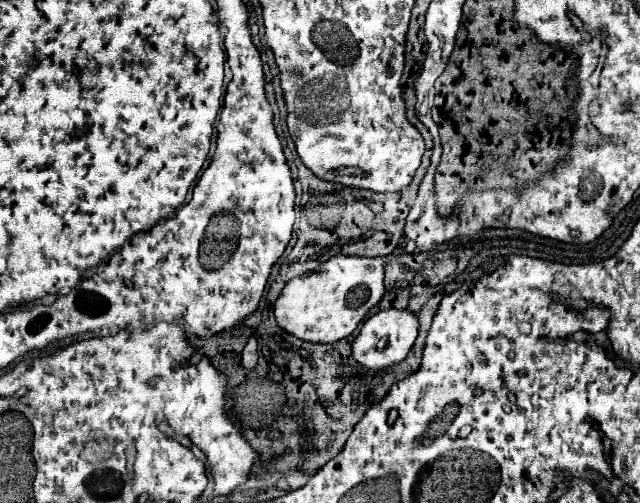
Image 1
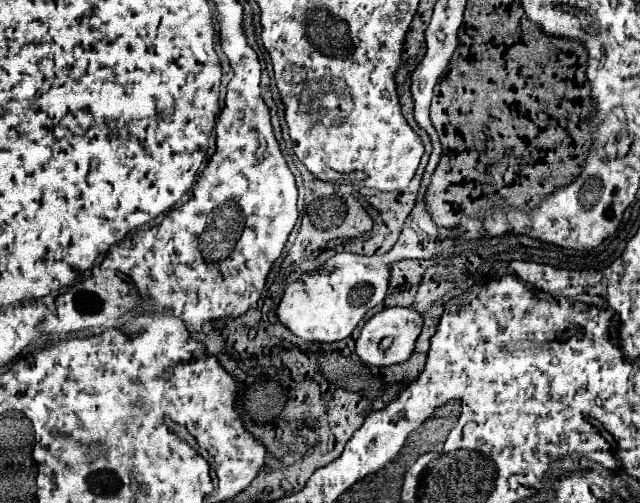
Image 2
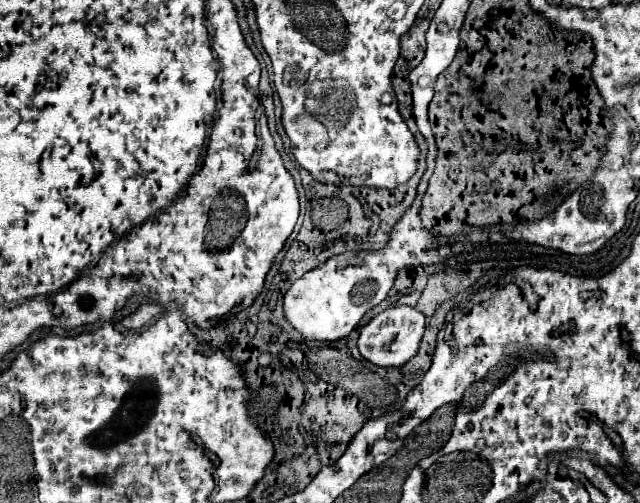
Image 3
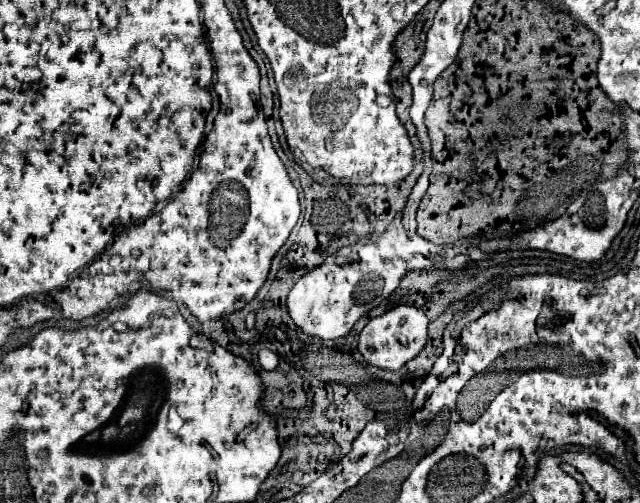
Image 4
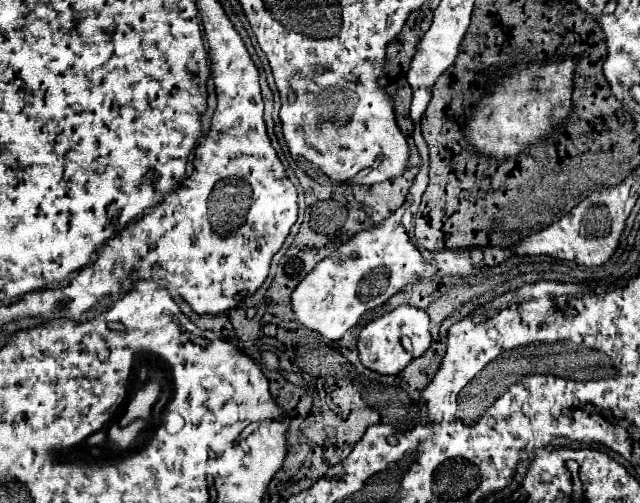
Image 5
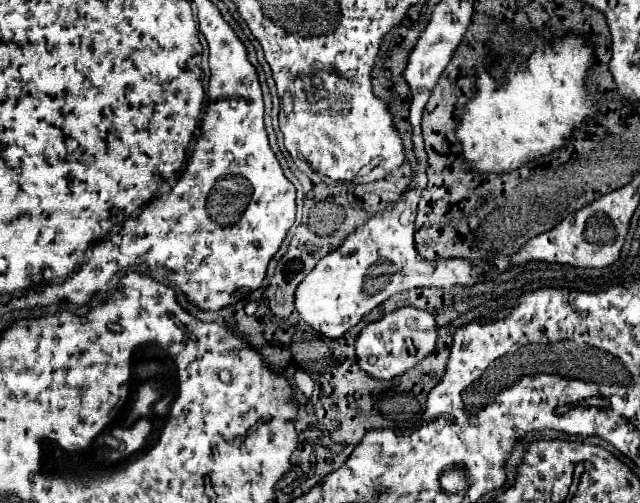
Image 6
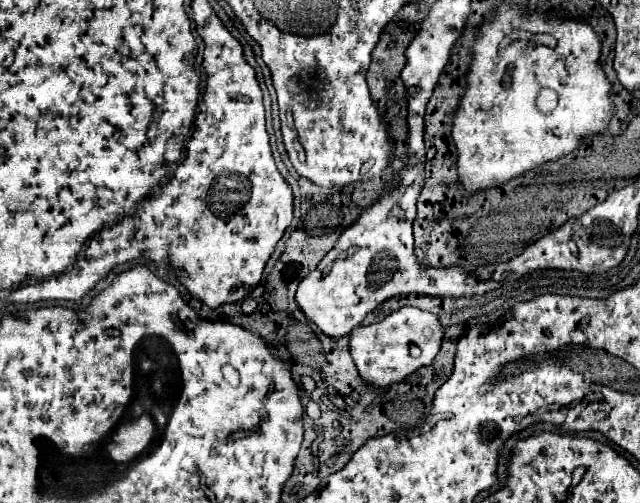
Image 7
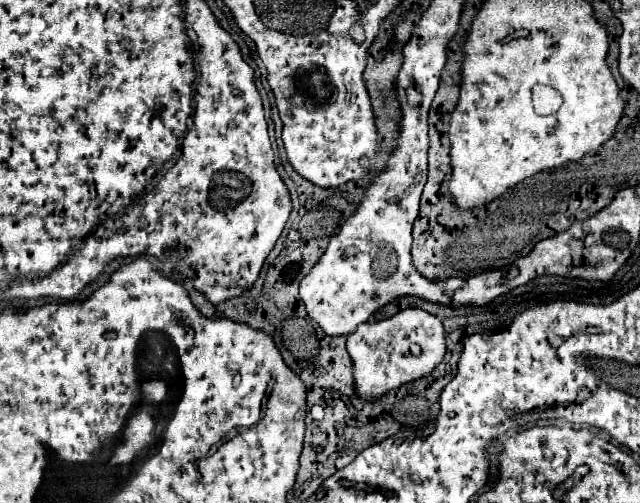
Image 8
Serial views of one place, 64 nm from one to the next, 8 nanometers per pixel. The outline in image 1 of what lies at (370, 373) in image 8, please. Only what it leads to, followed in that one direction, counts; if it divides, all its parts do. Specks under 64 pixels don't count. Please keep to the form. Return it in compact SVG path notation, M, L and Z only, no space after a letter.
M398 308L380 310L362 324L362 330L352 344L352 356L364 368L388 368L392 364L402 362L408 356L416 336L418 336L418 318L414 312Z

